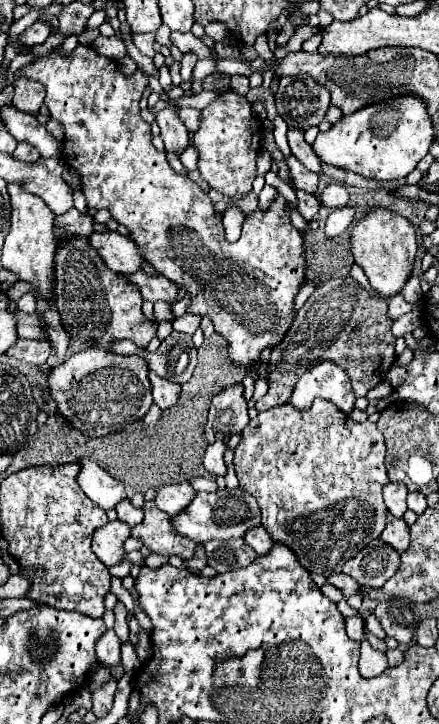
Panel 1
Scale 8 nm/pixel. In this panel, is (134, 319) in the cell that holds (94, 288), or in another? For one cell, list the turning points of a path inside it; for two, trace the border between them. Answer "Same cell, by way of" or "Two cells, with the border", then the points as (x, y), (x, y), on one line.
Same cell, by way of (103, 288), (118, 311)

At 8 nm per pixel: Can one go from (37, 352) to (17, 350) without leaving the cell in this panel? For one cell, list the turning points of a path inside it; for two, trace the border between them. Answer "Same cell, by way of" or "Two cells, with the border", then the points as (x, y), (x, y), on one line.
Same cell, by way of (27, 354)

